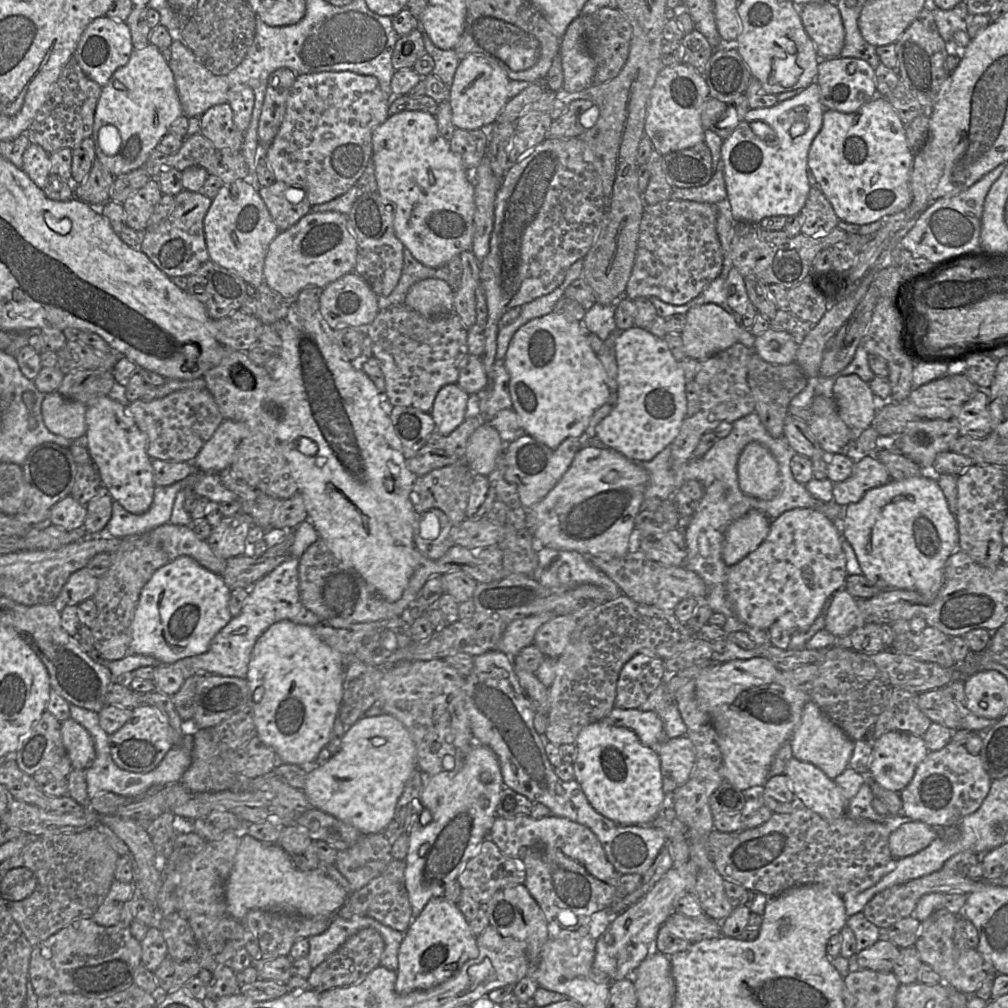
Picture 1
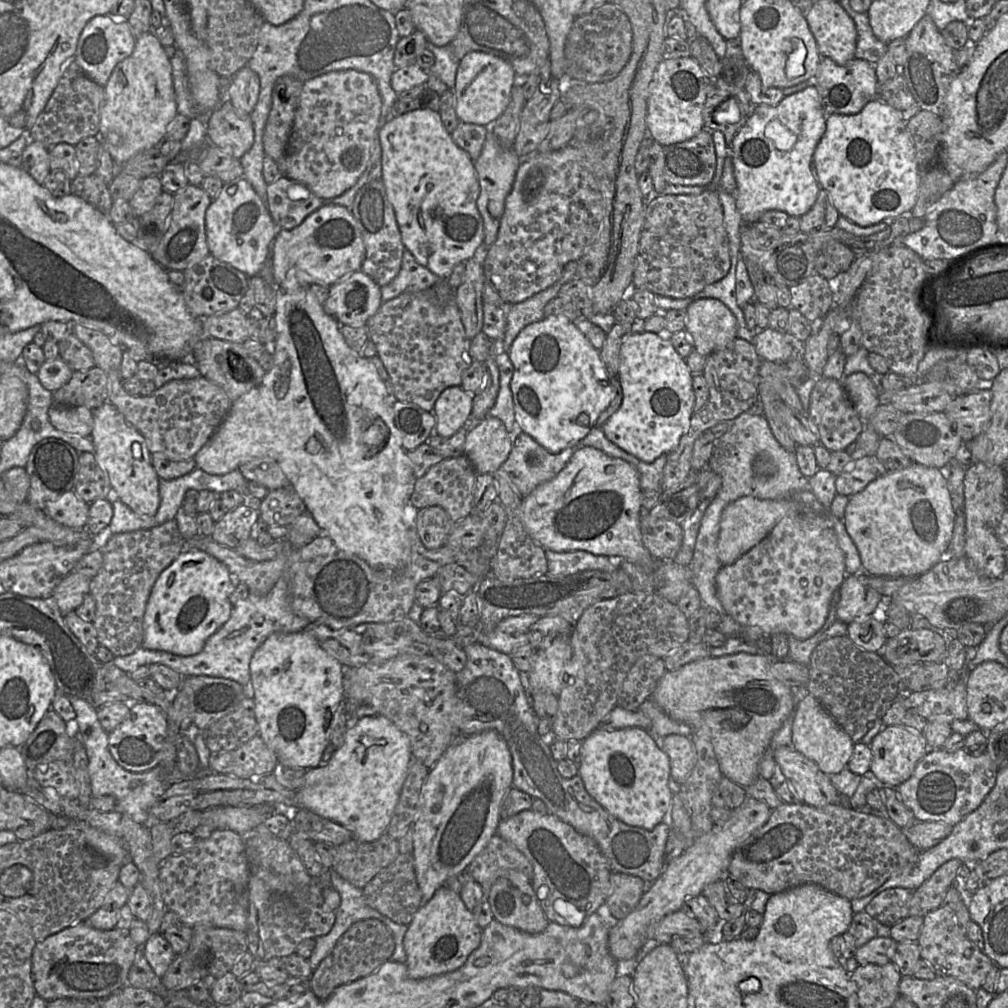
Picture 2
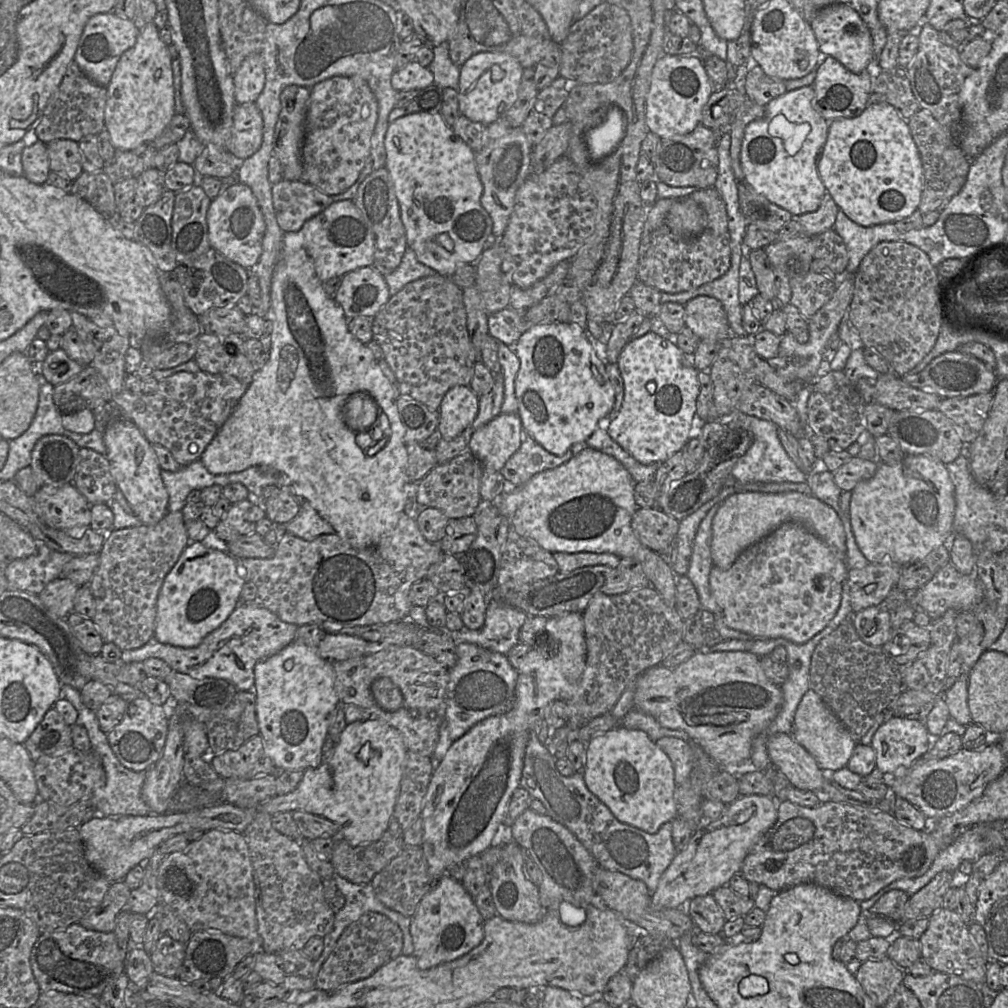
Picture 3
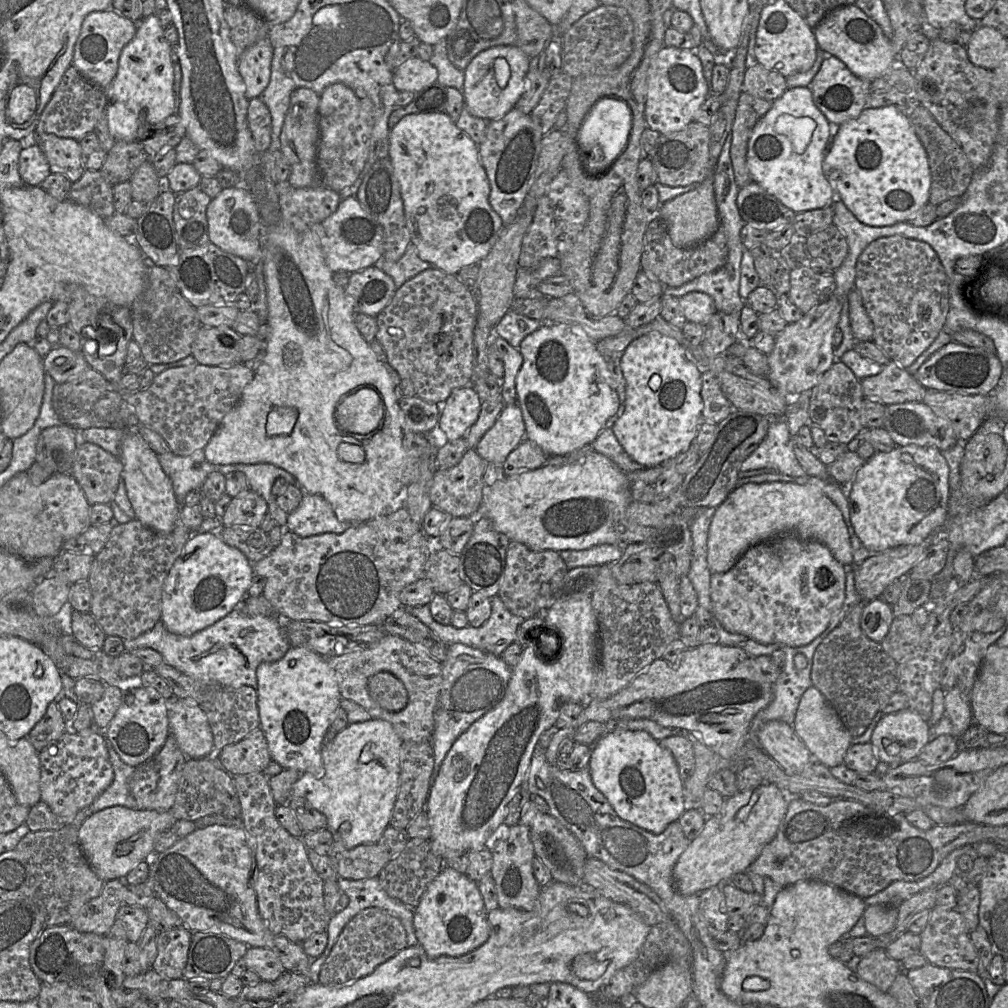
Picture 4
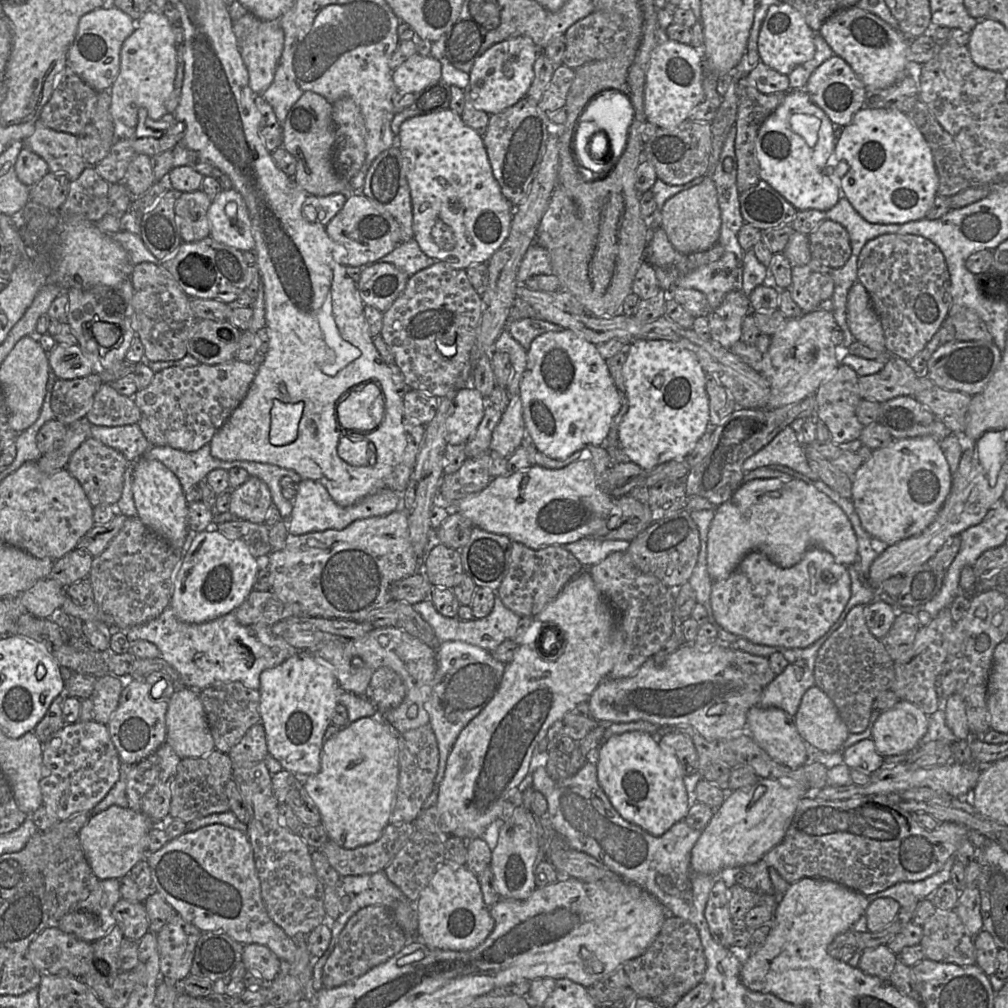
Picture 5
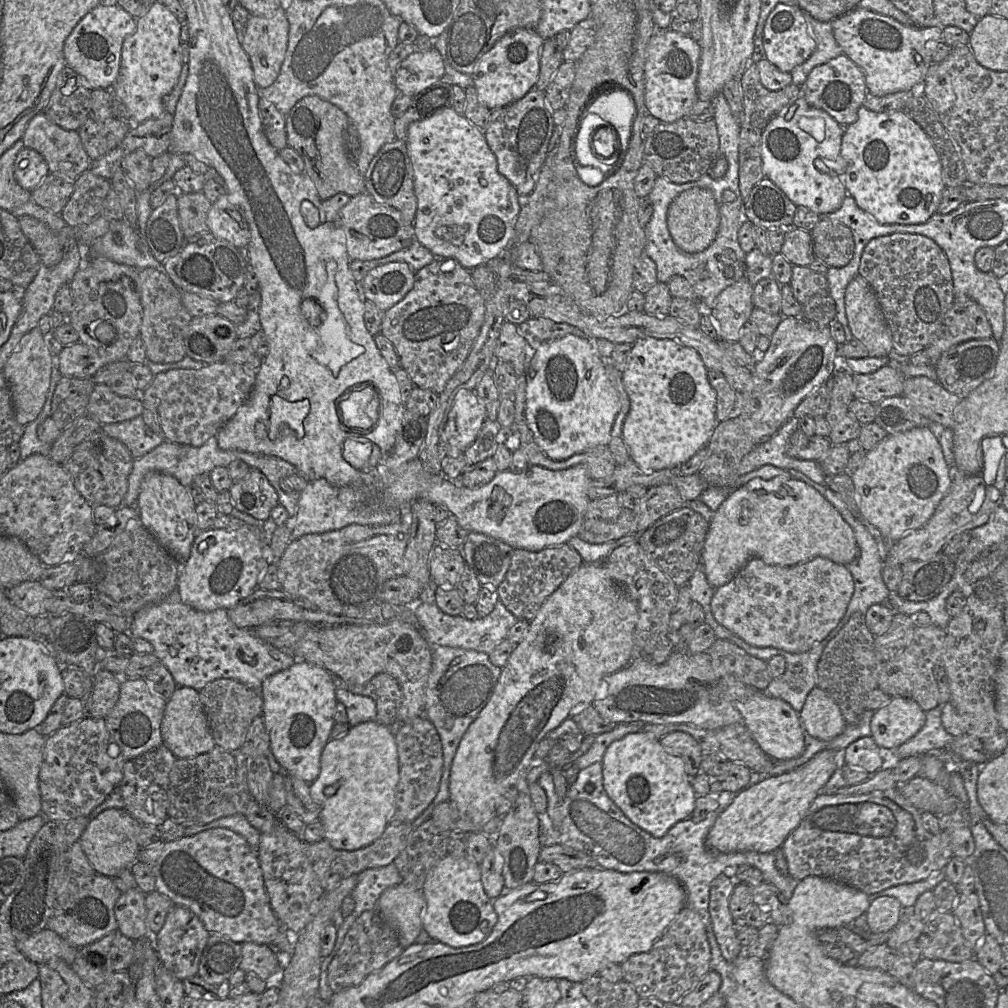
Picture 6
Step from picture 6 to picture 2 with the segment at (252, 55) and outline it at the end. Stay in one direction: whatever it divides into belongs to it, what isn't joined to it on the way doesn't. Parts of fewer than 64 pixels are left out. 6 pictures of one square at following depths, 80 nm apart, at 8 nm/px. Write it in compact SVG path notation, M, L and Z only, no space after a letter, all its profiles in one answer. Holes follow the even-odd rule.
M245 65L230 79L227 99L239 117L248 117L257 103L259 92L259 76Z

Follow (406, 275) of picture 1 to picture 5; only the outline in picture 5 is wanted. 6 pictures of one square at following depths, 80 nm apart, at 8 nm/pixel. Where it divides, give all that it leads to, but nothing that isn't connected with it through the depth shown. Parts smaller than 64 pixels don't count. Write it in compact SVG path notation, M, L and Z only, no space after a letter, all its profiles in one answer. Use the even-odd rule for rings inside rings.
M414 238L399 245L378 262L391 263L396 268L411 277L418 271L435 263L435 259L428 257L419 247Z

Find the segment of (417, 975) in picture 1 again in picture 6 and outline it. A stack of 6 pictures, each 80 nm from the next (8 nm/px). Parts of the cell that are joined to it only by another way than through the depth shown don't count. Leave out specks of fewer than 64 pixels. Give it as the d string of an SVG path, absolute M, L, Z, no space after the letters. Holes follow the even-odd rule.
M447 854L443 857L427 875L422 892L425 897L423 929L432 941L453 948L470 946L486 939L497 923L493 900L486 895L481 883L480 866L468 856Z

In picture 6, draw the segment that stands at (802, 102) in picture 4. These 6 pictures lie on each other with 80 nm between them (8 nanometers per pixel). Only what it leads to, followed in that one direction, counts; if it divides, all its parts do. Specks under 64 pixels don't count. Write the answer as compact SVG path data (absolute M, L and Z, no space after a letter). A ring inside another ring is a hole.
M801 95L774 116L763 132L761 157L765 177L797 207L806 207L819 215L838 210L847 195L845 184L833 170L819 170L815 160L827 159L836 163L844 129L826 111L811 106Z

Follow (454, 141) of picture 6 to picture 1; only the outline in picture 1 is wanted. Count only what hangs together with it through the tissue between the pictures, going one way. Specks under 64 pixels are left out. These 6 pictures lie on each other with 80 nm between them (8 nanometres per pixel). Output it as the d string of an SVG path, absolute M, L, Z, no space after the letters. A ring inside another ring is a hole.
M421 110L389 115L373 129L371 160L375 166L377 191L394 206L396 236L417 261L434 268L446 266L454 256L471 250L475 232L472 173L467 170L461 157L451 150L450 141L439 133L435 115Z

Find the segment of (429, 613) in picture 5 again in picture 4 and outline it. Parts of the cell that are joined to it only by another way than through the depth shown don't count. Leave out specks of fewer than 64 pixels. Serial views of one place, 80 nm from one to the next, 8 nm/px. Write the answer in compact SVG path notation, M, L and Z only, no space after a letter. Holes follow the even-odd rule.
M498 595L491 598L491 615L481 627L467 625L465 628L442 625L435 621L431 615L429 605L413 607L409 609L411 614L417 617L422 623L429 627L446 644L461 643L473 648L483 650L501 656L503 651L512 643L516 642L517 629L525 619L512 614Z

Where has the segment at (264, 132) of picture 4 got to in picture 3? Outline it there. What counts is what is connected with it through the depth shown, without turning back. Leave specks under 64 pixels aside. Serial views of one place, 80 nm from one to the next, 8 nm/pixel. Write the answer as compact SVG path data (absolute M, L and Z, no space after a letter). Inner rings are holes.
M256 103L237 104L233 127L225 150L238 160L245 160L260 148L263 139L263 119Z

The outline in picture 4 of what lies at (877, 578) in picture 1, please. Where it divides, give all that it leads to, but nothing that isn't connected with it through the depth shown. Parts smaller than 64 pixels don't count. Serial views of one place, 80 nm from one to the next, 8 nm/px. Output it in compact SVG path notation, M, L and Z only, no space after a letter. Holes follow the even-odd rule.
M917 445L896 446L890 452L876 452L869 460L860 467L849 484L849 514L856 536L863 546L871 553L877 554L887 549L901 545L917 545L928 537L933 531L945 526L948 514L949 491L949 467L936 447L921 447Z

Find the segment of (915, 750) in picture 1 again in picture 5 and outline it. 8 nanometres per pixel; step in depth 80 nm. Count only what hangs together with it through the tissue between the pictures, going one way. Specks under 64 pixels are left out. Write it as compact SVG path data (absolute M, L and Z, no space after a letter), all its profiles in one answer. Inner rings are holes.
M899 700L893 708L880 713L871 739L883 757L908 754L919 746L928 725L924 712L906 700Z

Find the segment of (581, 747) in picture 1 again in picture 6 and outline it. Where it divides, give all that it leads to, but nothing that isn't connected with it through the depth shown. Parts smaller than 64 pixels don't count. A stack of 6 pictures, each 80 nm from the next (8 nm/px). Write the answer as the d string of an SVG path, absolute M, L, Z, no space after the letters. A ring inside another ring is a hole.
M630 733L612 742L601 763L607 795L631 822L653 837L664 836L674 824L692 815L696 794L684 761L667 752L651 733Z

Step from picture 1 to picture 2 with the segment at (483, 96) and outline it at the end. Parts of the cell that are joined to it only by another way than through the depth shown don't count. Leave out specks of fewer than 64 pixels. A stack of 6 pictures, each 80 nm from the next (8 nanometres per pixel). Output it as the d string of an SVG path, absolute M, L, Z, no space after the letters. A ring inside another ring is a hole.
M483 52L467 53L459 62L454 87L459 121L491 126L510 103L515 76L513 67L500 57Z

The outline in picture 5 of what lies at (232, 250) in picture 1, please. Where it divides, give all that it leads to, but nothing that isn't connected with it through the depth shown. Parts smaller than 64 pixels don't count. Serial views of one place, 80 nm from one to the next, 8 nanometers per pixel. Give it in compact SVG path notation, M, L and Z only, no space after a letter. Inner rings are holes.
M222 190L211 202L207 217L210 236L215 241L242 252L254 250L255 241L249 211L237 190Z

